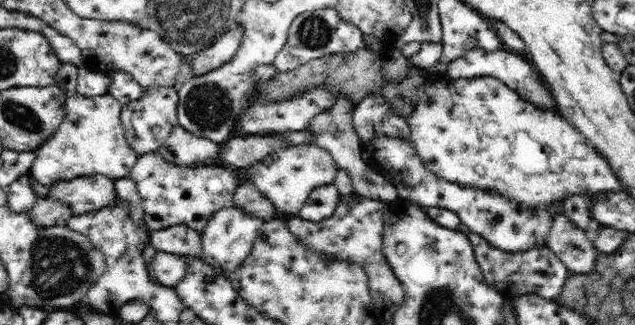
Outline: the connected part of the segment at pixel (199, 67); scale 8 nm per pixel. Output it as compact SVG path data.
M241 25L233 30L226 31L225 34L222 34L213 42L212 46L207 47L204 51L192 54L189 64L193 76L204 75L228 63L238 51L240 41L242 41Z

